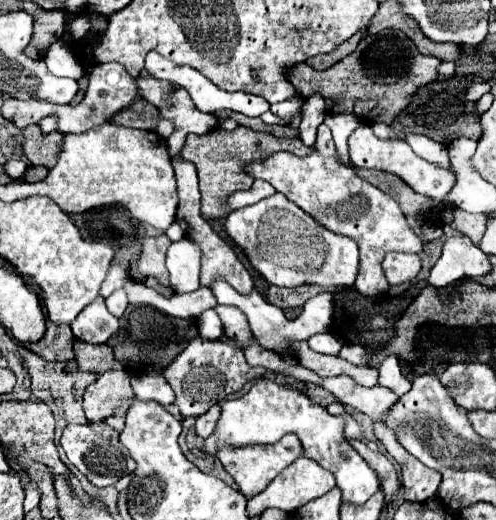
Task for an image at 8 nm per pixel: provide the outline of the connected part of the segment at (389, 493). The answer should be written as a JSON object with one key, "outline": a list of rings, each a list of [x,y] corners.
{"outline":[[[349,440],[349,444],[359,452],[359,456],[379,474],[381,480],[381,488],[385,492],[385,502],[391,504],[391,500],[395,498],[397,490],[399,490],[399,482],[397,482],[397,470],[393,466],[393,462],[383,456],[381,452],[373,452],[365,442],[361,440]]]}

